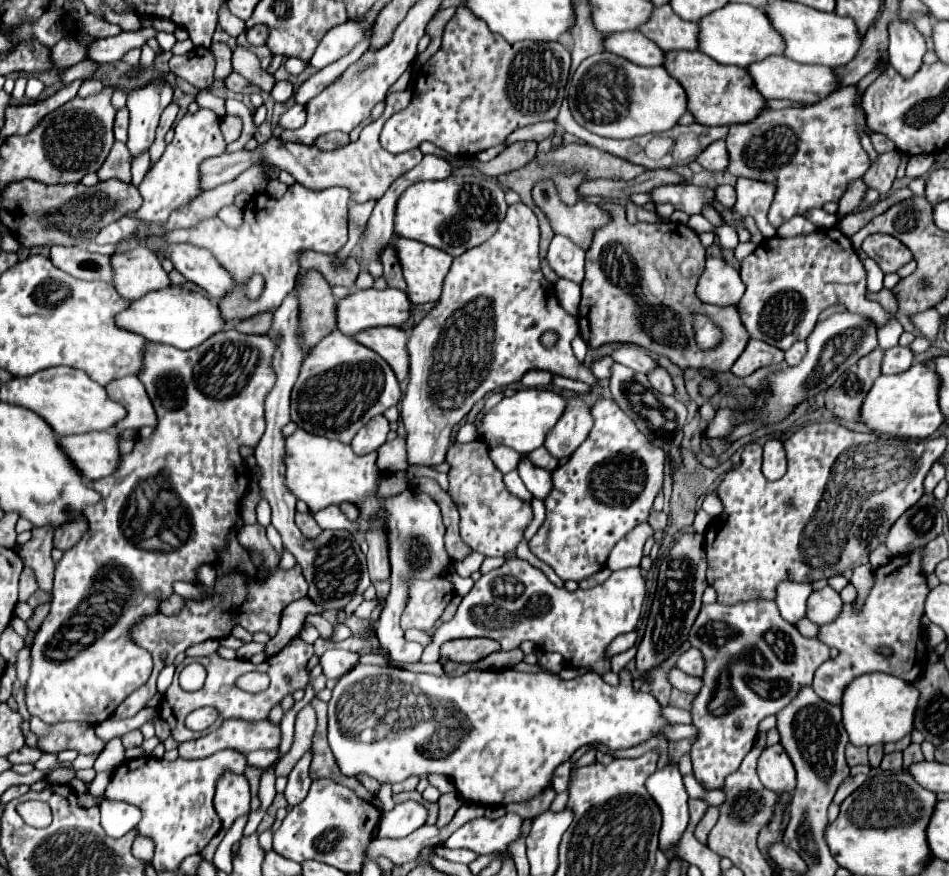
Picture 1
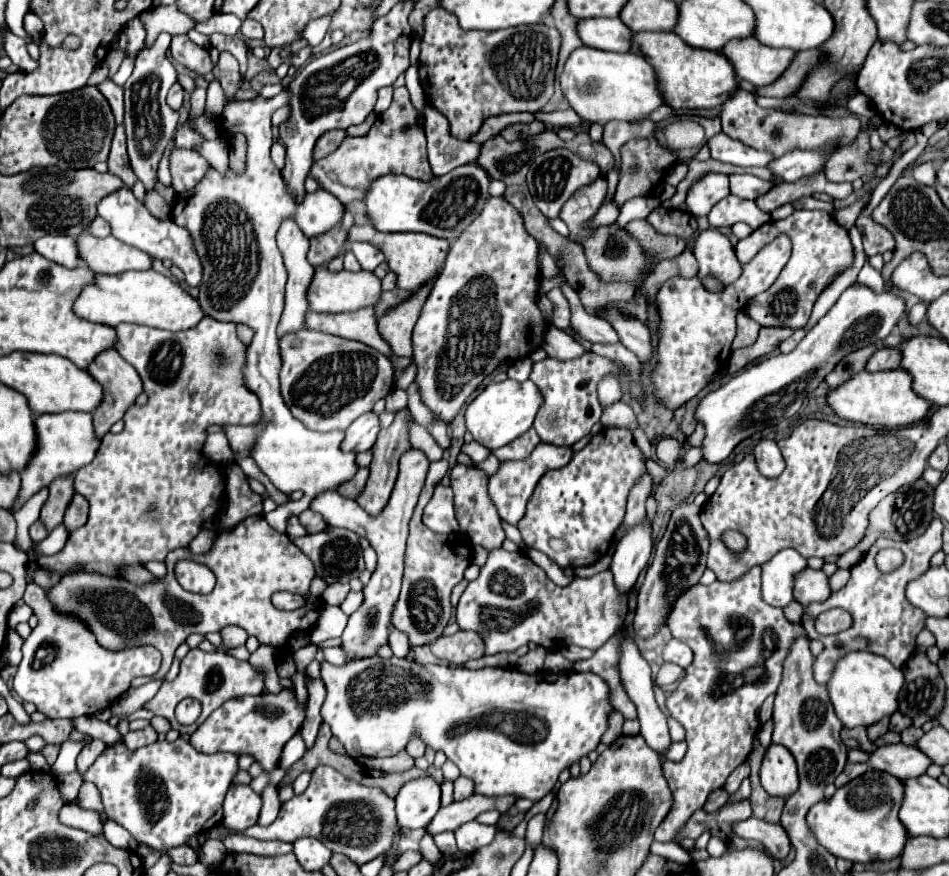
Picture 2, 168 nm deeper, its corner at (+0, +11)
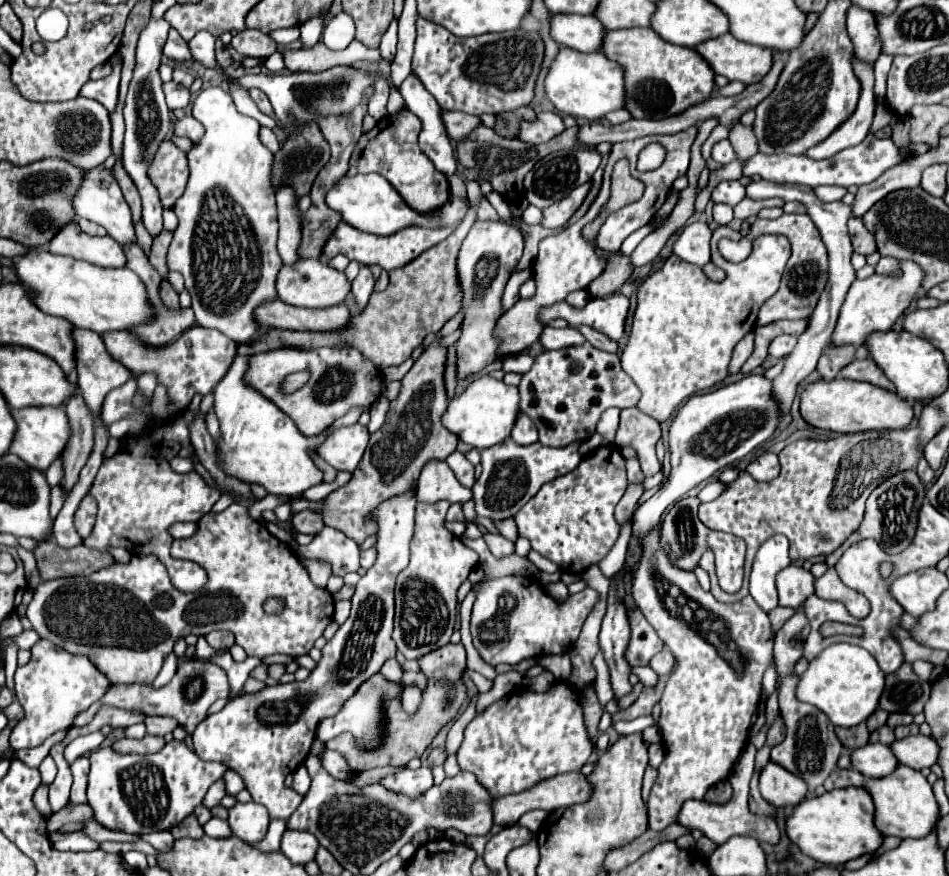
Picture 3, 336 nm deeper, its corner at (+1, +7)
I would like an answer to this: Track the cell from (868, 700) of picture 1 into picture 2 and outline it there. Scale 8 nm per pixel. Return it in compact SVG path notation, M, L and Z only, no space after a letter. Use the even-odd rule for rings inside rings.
M851 652L837 662L831 680L827 682L835 714L847 728L871 726L885 716L893 716L899 708L897 696L903 688L903 672L895 668L887 658L871 652Z

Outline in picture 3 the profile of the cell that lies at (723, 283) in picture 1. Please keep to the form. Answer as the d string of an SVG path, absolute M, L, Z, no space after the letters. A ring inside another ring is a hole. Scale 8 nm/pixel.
M706 222L688 224L678 234L672 252L688 264L704 266L710 262L710 236L712 230L706 226Z

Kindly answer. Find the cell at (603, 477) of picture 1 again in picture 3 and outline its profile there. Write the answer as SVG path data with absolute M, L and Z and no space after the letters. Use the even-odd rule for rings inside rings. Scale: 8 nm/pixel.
M602 446L592 456L582 458L580 466L574 472L544 484L540 492L528 504L522 506L522 510L514 516L520 536L526 536L532 548L550 562L554 562L560 568L560 572L582 574L588 566L598 564L614 546L620 534L620 526L614 520L614 508L620 502L626 486L628 482L626 482L624 456L620 454L618 446Z

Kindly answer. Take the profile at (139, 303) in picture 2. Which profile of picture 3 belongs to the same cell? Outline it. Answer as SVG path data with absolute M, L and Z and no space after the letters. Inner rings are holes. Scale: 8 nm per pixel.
M32 248L26 256L16 256L12 262L18 282L30 292L30 300L42 312L64 318L76 328L104 334L138 326L152 316L144 282L128 268L102 268L74 260L72 256L50 254L44 248Z

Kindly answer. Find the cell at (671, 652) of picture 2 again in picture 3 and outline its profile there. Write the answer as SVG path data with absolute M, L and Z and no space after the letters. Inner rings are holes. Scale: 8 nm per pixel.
M662 650L658 654L654 654L648 662L648 666L658 674L658 676L666 676L672 672L674 668L674 656L668 650Z

